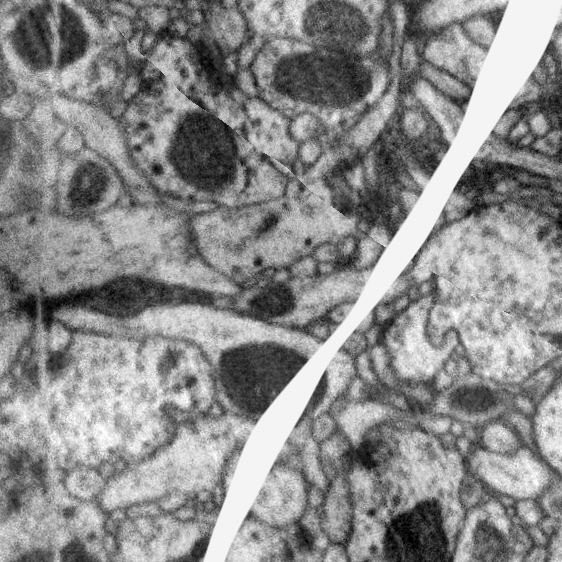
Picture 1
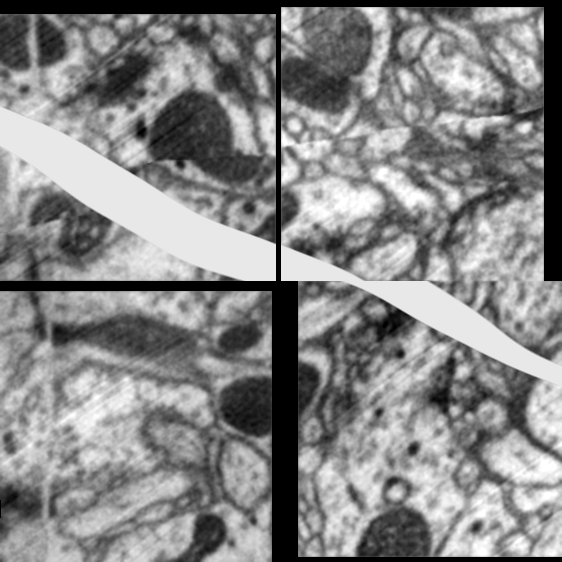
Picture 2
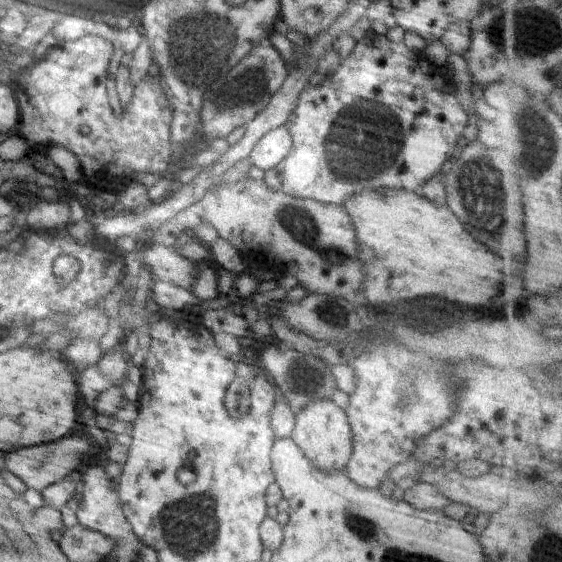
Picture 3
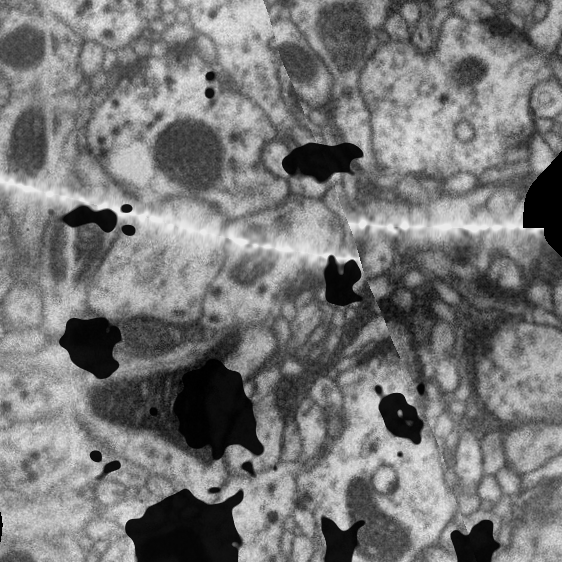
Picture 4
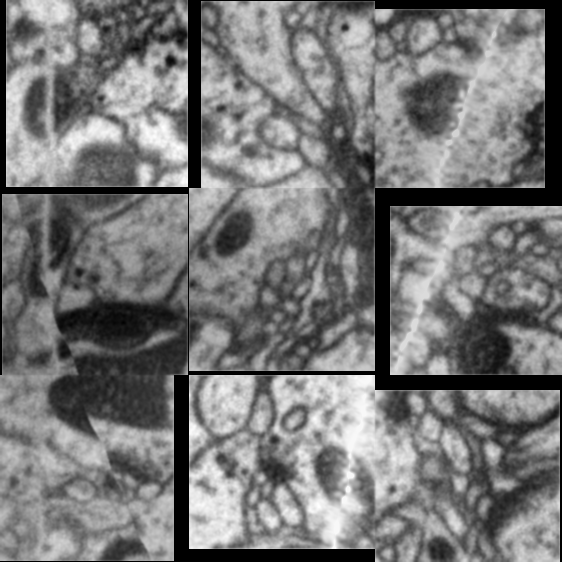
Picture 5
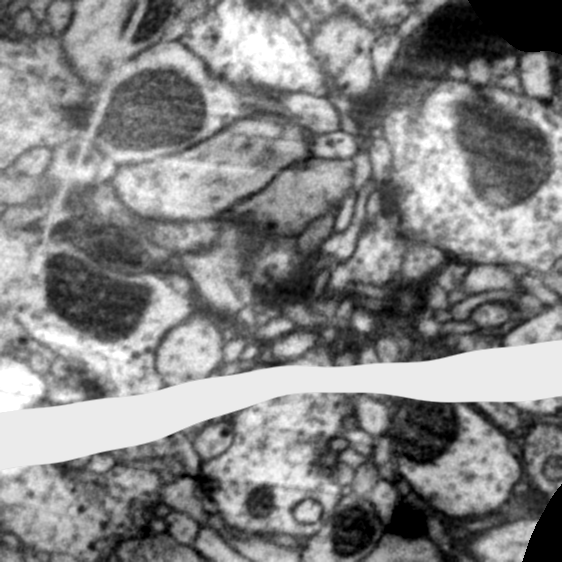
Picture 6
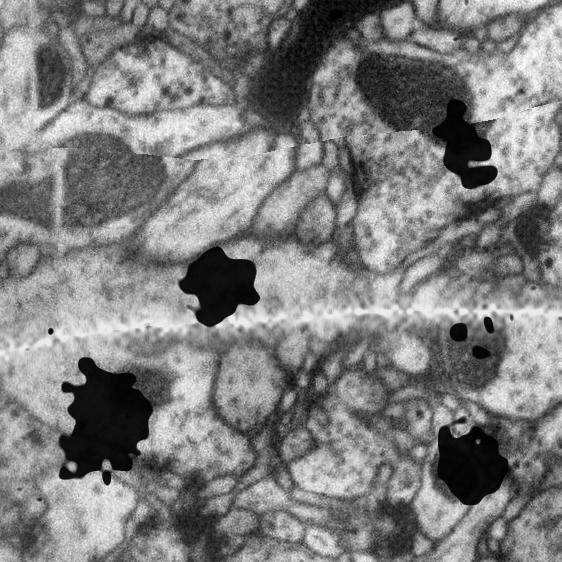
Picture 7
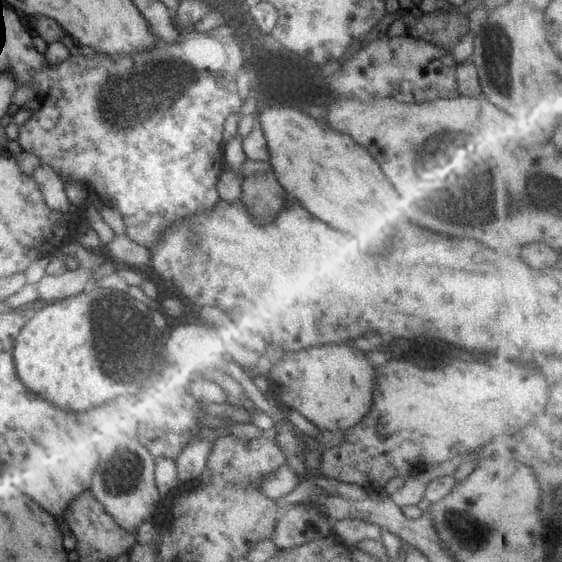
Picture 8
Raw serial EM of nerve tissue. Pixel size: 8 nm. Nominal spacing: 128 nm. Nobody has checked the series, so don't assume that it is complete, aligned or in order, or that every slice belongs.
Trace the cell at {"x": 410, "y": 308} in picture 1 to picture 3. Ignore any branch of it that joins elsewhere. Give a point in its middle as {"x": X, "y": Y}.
{"x": 197, "y": 530}

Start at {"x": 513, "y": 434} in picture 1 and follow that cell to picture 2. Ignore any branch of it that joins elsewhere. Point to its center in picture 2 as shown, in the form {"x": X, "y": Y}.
{"x": 494, "y": 417}

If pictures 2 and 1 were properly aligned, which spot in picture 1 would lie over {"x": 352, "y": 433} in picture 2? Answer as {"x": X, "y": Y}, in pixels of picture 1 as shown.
{"x": 357, "y": 434}

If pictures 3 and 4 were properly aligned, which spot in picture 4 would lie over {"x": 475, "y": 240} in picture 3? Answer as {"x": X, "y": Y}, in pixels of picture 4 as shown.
{"x": 103, "y": 259}

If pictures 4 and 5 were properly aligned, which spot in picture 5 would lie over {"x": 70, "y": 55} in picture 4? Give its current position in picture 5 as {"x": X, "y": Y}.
{"x": 71, "y": 37}

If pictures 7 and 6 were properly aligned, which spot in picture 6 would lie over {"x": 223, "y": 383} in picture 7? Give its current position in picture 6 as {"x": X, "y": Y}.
{"x": 168, "y": 329}

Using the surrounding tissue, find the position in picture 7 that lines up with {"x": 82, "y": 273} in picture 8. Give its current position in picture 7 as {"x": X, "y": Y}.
{"x": 491, "y": 280}

